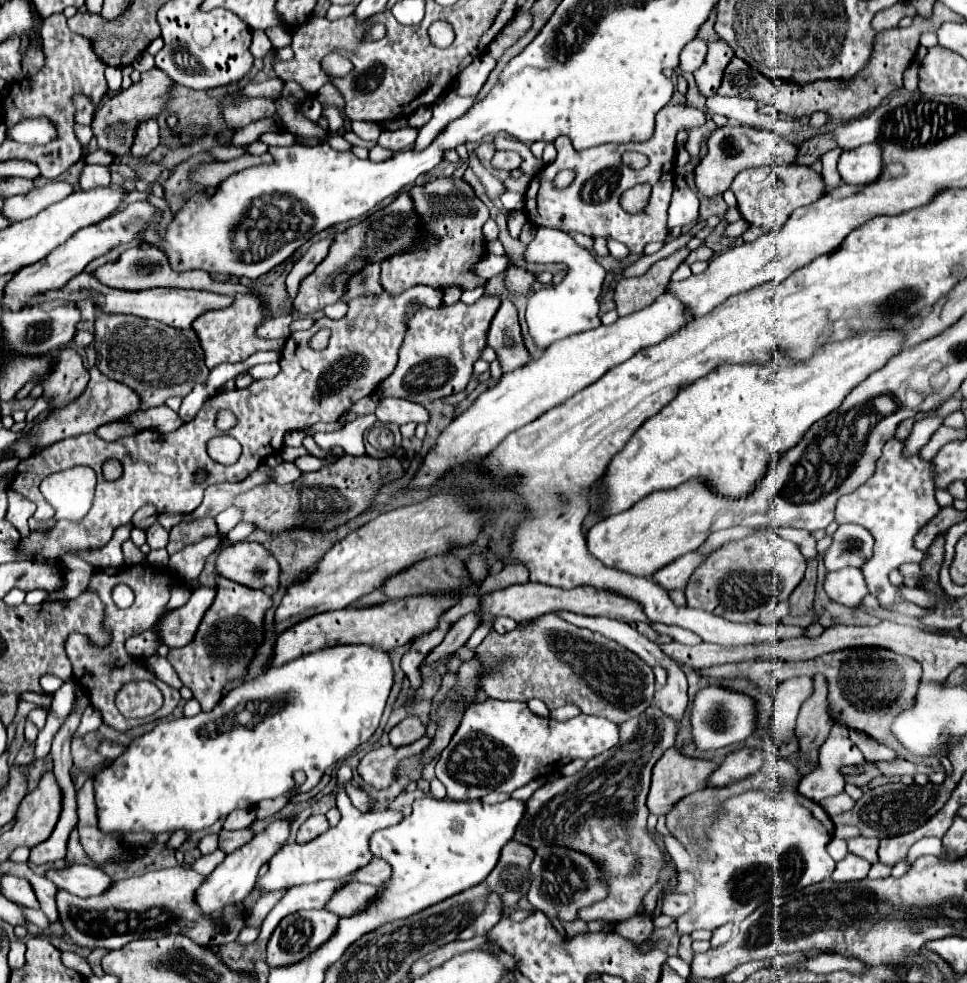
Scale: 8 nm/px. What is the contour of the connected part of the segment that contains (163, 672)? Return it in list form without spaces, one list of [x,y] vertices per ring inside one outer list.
[[[155,654],[148,658],[148,663],[149,669],[154,671],[158,679],[162,679],[164,683],[168,683],[168,685],[172,685],[172,687],[176,687],[176,689],[182,687],[182,681],[180,681],[178,675],[174,673],[174,669],[172,669],[172,665],[170,665],[166,657]]]

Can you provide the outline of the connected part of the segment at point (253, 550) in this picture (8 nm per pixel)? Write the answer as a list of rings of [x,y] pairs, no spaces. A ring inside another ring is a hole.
[[[224,543],[216,569],[222,577],[274,595],[280,587],[280,565],[260,543]]]

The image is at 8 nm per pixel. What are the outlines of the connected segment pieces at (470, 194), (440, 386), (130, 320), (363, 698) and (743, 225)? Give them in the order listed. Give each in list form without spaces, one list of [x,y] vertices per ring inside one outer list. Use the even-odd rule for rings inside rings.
[[[438,177],[432,183],[412,187],[410,195],[414,197],[414,205],[416,205],[418,213],[424,217],[426,225],[430,225],[430,233],[434,233],[434,237],[440,237],[440,241],[434,243],[434,237],[432,237],[432,245],[428,249],[422,249],[422,251],[416,251],[416,253],[406,253],[402,257],[390,257],[390,261],[382,261],[382,265],[380,265],[382,267],[382,287],[386,291],[398,295],[404,289],[414,287],[414,285],[432,285],[436,289],[442,289],[442,287],[448,287],[448,285],[460,285],[462,289],[474,289],[476,285],[484,285],[486,279],[480,279],[480,277],[476,277],[468,271],[484,255],[482,225],[490,217],[486,205],[474,195],[474,189],[468,183],[464,183],[462,179],[452,181],[450,177]]]
[[[484,295],[472,305],[458,301],[454,305],[440,305],[436,309],[410,303],[410,309],[414,311],[406,317],[406,333],[398,353],[398,365],[394,373],[378,387],[378,397],[398,397],[414,403],[428,403],[460,393],[472,377],[474,361],[486,347],[488,327],[498,307],[500,297],[496,295]]]
[[[98,313],[96,319],[96,367],[102,375],[108,379],[114,379],[118,383],[128,385],[134,393],[140,395],[140,409],[150,409],[162,405],[168,397],[186,397],[196,383],[204,383],[208,379],[208,367],[202,361],[202,347],[198,345],[198,337],[194,337],[194,329],[170,329],[164,327],[158,321],[146,321],[138,317],[122,317],[122,315],[110,315]]]
[[[334,645],[272,667],[258,679],[238,685],[210,713],[156,725],[152,731],[136,737],[120,759],[96,775],[100,829],[106,833],[164,833],[178,829],[196,833],[234,809],[248,809],[264,799],[288,793],[296,785],[292,779],[294,771],[306,773],[306,783],[298,787],[298,793],[310,791],[328,767],[368,741],[378,729],[392,689],[392,675],[390,653],[370,645]]]
[[[738,219],[736,223],[730,223],[726,229],[724,229],[724,237],[740,237],[750,225],[744,221],[744,219]]]

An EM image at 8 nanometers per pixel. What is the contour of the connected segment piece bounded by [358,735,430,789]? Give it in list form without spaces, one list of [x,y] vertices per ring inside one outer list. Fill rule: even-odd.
[[[424,735],[418,741],[404,745],[404,747],[380,747],[374,749],[370,753],[366,753],[366,757],[360,761],[358,773],[362,775],[362,779],[376,787],[376,789],[384,789],[394,781],[394,771],[396,771],[396,761],[404,759],[404,757],[412,757],[422,753],[422,749],[426,749],[426,745],[430,745],[430,737]]]

